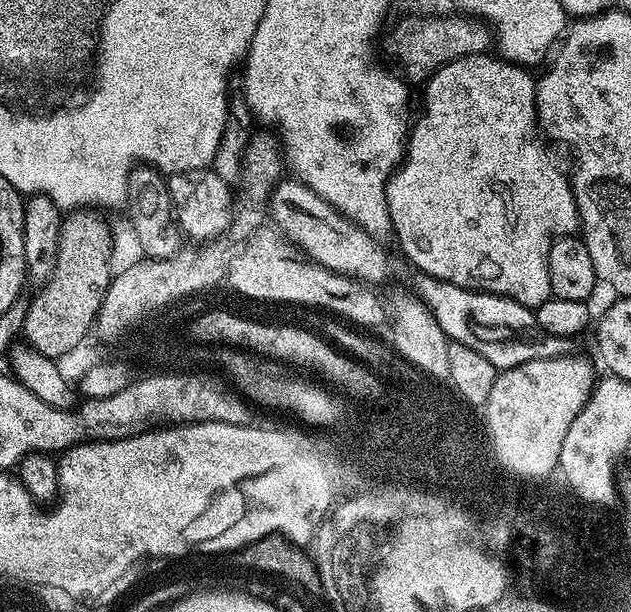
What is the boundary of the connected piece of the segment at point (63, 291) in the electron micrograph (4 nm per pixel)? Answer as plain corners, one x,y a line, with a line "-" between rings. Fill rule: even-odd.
83,207
81,209
75,209
73,211
67,212
62,219
62,230
60,231
60,247
56,251
56,265
54,270
52,271
52,275
50,276
50,280
45,282
41,286
42,289
38,294
34,297
34,302
31,300
26,307
26,322
24,323
24,327
22,328
22,333
24,334
25,340
32,347
36,347
36,351
40,351
44,355
48,355
49,357
53,357
55,359
62,359
62,356
65,353
70,353
74,348
77,347
78,344
81,343
82,340
85,339
89,333
92,333
92,330
95,328
98,312
100,311
100,307
102,306
102,300
104,299
104,295
108,291
108,287
110,286
110,282
112,280
112,276
110,273
110,253
114,249
114,239
112,236
112,225
108,220
105,221
104,218
101,217
101,212
95,211
90,207

